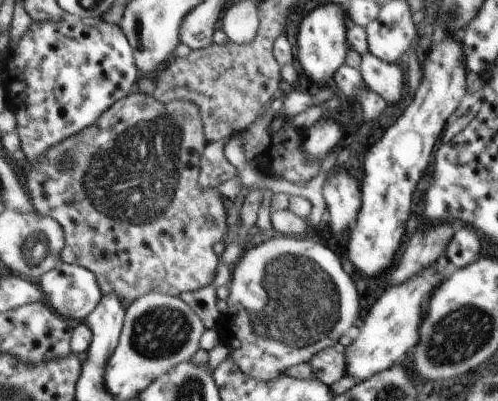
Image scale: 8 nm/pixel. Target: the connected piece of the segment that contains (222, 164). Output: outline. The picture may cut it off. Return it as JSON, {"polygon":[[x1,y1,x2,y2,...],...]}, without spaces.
{"polygon":[[232,137,210,142,200,160,199,182,203,190,214,190,225,181,238,177,236,167,224,156,224,146]]}

